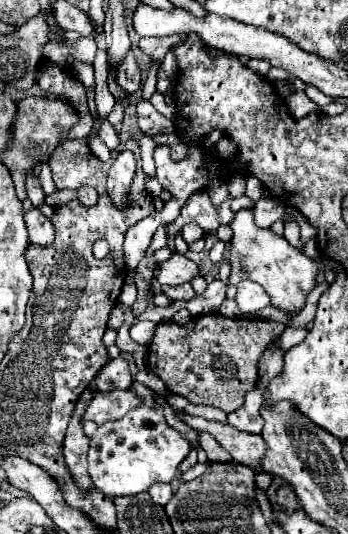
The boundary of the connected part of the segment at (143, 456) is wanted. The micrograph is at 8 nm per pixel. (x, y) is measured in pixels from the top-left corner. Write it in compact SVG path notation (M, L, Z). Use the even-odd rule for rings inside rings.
M133 383L133 391L143 399L143 403L137 409L129 411L121 421L99 426L87 453L93 485L107 497L135 495L147 491L153 483L171 483L191 447L185 435L167 425L163 407L153 401L153 391L149 387Z

